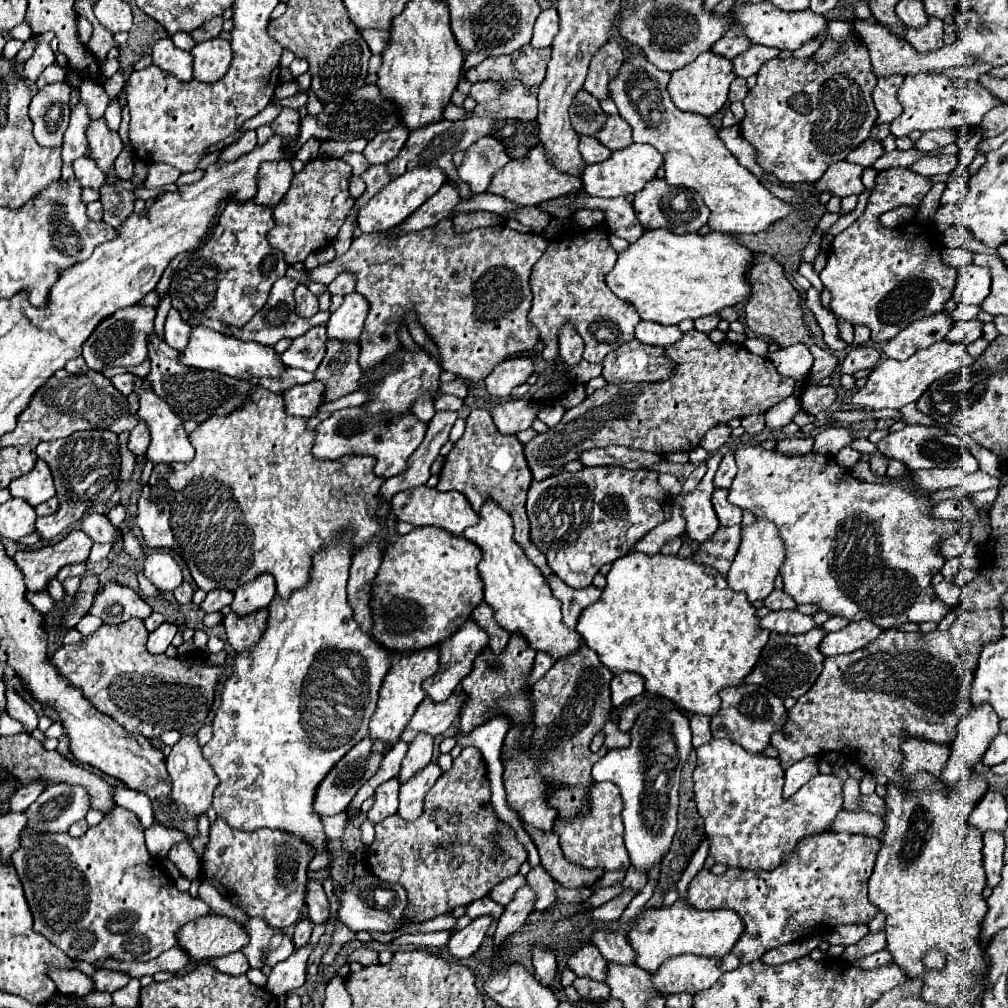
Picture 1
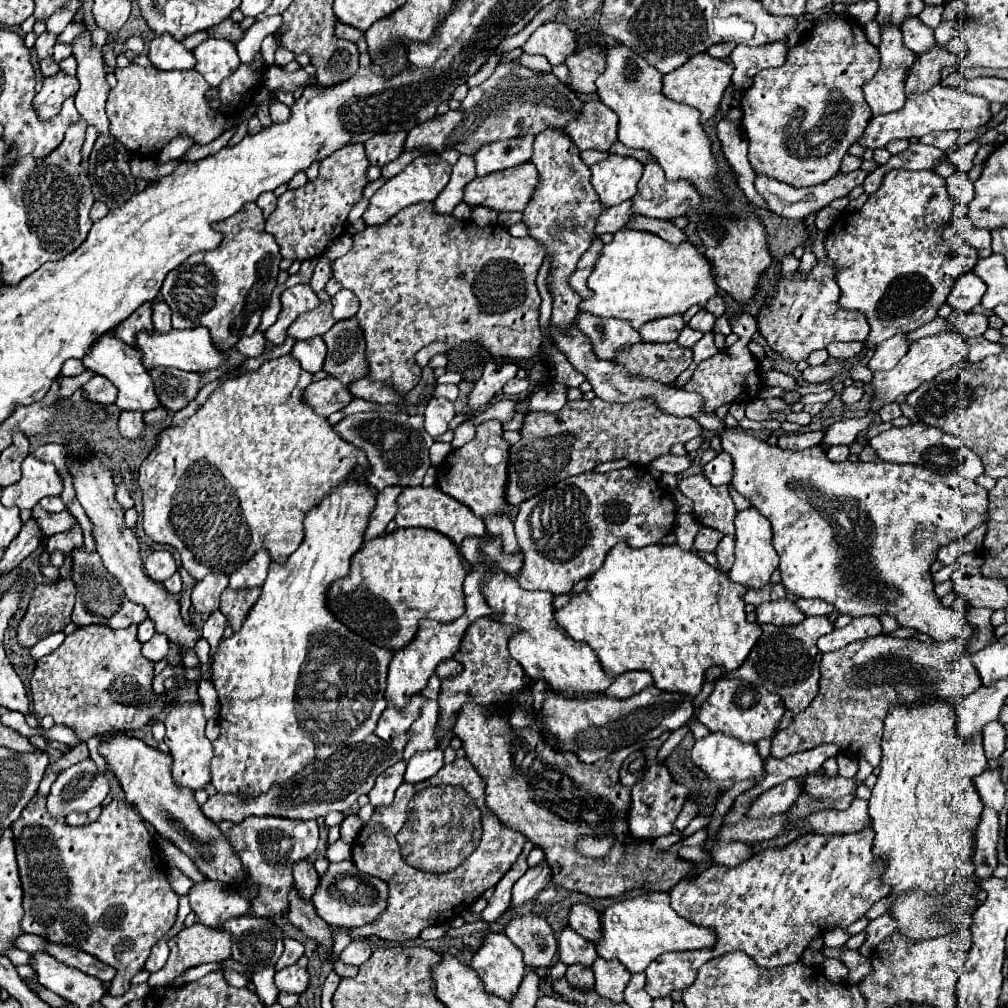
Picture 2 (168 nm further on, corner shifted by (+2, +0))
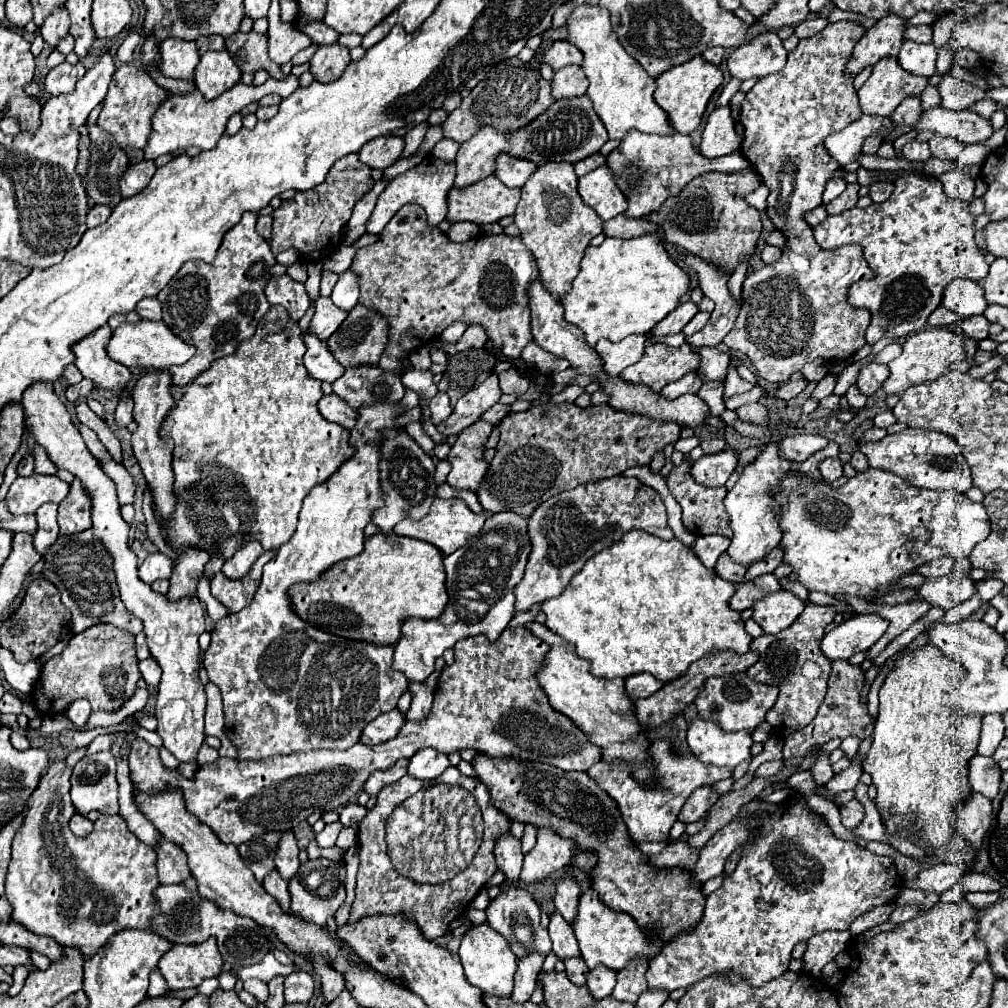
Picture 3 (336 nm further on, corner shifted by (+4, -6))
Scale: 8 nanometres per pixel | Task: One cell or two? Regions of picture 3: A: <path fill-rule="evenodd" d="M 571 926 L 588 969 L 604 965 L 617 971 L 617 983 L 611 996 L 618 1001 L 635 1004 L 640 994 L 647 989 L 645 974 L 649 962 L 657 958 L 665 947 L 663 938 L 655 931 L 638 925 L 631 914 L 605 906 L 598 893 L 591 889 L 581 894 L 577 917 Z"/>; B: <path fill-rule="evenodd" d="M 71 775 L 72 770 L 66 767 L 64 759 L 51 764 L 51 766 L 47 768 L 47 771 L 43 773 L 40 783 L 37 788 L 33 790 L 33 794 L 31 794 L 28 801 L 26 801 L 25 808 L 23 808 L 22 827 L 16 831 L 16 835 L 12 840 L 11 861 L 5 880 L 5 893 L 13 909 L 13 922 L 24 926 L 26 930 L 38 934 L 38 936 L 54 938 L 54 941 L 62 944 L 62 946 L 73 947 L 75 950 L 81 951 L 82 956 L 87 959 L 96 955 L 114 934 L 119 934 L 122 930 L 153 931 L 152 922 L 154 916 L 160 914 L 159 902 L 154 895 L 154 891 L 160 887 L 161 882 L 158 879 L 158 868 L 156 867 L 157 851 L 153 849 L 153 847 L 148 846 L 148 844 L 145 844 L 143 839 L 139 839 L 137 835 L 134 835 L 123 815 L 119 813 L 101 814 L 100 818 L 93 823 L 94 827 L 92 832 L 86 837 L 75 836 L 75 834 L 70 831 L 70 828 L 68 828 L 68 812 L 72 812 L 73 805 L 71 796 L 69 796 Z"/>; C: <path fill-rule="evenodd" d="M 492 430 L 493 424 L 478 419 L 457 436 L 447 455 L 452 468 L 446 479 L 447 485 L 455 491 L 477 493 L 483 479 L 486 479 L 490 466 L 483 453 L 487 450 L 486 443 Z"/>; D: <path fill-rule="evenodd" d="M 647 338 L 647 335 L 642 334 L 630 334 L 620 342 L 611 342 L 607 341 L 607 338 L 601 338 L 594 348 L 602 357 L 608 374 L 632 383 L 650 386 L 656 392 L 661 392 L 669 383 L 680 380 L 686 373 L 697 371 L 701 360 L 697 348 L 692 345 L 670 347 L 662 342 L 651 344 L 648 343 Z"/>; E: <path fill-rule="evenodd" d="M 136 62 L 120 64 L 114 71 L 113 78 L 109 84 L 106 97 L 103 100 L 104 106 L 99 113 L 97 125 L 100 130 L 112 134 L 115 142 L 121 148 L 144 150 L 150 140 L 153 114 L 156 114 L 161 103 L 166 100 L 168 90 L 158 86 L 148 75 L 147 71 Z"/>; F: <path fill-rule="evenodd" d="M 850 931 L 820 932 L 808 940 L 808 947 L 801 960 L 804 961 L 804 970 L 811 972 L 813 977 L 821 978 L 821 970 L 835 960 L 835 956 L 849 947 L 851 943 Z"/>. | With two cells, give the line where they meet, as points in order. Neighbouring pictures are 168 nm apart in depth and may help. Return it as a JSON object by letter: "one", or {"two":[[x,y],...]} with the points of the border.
{"A":{"two":[[648,963],[644,960],[633,960],[624,969],[617,971]]},"B":"one","C":"one","D":{"two":[[648,343],[643,348],[639,358],[628,365],[619,376]]},"E":"one","F":"one"}

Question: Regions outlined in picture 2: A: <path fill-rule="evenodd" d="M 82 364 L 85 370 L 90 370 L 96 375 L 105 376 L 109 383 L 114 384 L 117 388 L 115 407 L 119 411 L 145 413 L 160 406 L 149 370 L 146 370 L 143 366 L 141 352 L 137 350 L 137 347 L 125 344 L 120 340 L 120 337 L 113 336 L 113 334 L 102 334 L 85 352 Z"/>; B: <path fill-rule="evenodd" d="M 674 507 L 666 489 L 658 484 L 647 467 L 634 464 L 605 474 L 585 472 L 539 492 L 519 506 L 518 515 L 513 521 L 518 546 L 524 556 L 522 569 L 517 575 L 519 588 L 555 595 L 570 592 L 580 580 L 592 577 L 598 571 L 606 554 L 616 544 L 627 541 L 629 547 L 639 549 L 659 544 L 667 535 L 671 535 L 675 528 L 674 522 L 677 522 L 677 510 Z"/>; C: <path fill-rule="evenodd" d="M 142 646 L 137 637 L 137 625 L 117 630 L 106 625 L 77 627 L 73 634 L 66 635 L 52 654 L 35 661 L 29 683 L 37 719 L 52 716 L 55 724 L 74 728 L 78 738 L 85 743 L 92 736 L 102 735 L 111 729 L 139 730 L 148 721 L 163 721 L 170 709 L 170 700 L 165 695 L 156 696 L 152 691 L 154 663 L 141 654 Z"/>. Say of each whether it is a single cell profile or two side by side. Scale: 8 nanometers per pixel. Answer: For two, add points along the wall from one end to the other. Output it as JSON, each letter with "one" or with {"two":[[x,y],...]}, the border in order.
{"A":"one","B":"one","C":"one"}

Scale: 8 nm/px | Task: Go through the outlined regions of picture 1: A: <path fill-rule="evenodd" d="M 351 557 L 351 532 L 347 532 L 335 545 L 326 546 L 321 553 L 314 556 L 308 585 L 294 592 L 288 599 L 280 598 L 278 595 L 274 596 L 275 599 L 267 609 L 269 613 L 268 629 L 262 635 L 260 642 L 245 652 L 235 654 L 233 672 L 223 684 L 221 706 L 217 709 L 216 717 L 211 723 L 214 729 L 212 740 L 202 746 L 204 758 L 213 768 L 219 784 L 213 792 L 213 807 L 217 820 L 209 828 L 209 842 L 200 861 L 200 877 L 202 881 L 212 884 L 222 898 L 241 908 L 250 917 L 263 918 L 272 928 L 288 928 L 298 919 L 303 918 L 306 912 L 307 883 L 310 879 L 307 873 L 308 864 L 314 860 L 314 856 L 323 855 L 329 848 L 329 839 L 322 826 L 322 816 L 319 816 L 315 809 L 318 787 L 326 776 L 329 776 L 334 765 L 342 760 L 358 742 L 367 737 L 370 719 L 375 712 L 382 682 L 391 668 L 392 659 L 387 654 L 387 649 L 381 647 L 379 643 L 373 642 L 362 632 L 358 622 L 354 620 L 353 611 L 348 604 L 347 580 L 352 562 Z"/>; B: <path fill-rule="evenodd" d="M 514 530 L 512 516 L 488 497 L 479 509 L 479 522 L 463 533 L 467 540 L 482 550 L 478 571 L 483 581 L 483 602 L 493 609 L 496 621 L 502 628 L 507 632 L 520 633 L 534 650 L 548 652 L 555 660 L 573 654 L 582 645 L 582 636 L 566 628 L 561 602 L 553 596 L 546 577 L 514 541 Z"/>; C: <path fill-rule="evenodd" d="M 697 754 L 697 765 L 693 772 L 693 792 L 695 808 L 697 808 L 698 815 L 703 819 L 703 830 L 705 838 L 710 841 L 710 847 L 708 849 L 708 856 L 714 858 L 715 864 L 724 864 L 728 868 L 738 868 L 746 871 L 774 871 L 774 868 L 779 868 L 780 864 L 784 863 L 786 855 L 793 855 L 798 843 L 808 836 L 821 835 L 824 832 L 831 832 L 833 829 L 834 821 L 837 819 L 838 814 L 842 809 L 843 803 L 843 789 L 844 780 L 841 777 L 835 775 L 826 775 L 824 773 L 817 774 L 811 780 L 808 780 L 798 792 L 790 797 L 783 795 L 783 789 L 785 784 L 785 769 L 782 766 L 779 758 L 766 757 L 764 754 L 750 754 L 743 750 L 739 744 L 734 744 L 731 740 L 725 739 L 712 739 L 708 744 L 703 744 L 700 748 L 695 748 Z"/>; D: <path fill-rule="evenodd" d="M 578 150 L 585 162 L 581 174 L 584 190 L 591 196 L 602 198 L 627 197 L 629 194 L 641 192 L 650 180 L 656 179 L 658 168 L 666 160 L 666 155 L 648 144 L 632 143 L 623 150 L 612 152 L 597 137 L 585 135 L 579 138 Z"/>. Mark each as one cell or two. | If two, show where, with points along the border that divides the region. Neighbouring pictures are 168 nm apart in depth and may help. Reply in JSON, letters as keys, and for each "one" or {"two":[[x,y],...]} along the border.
{"A":{"two":[[217,818],[242,831],[260,827],[285,831],[301,839],[313,856]]},"B":"one","C":"one","D":{"two":[[612,152],[604,161],[585,165]]}}

